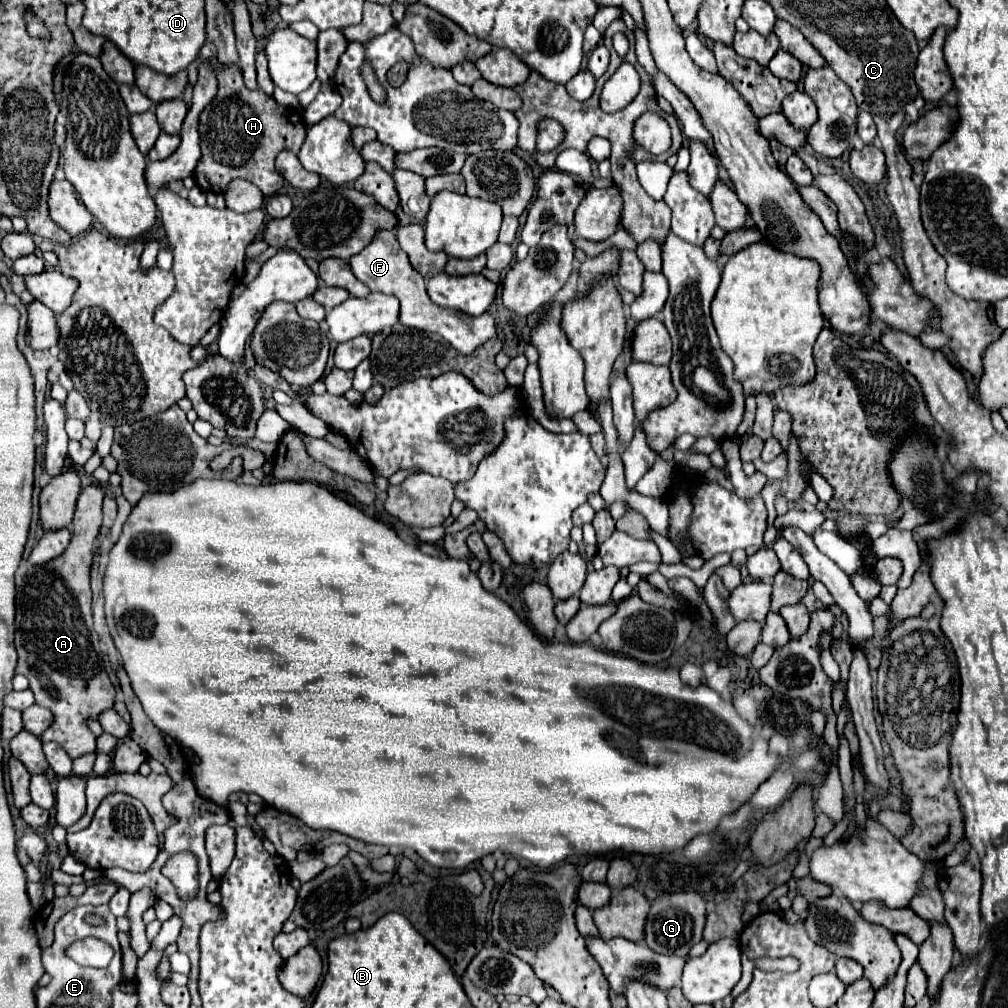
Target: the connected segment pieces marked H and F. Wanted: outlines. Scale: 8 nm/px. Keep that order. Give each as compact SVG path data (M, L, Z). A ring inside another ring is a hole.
M215 61L215 67L217 67L219 91L217 91L213 103L209 103L209 107L205 107L205 111L201 113L201 119L199 119L203 157L201 157L201 163L197 165L195 175L193 175L195 183L197 183L197 187L201 187L207 193L223 193L231 179L241 177L241 179L255 183L263 195L273 195L283 187L283 177L275 169L275 157L283 149L299 153L303 139L305 139L305 133L307 133L305 121L297 109L283 107L283 111L281 111L281 105L277 105L275 99L269 97L267 93L263 93L261 89L253 89L253 91L247 89L237 67L225 69L225 67L219 67L217 61Z
M379 231L371 245L367 245L361 253L351 257L349 265L355 273L355 277L359 281L363 281L371 291L389 293L389 295L395 295L401 301L399 319L401 319L403 325L419 329L419 331L441 335L445 341L449 341L463 355L471 355L477 347L481 347L485 341L489 341L497 335L495 317L489 311L485 311L479 317L469 317L461 311L443 309L437 303L433 303L427 295L425 279L411 267L409 257L405 255L405 251L401 251L399 241L397 241L393 231Z

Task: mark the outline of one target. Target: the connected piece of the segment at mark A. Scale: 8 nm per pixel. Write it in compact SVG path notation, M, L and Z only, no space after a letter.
M87 485L77 501L73 515L73 537L59 557L49 563L35 565L27 571L23 583L17 585L17 617L15 647L19 653L17 673L29 679L35 703L47 707L55 721L41 735L43 743L59 743L71 759L95 751L95 735L87 721L97 719L115 703L115 687L105 671L99 637L91 619L89 567L95 539L103 521L105 493L97 485Z

